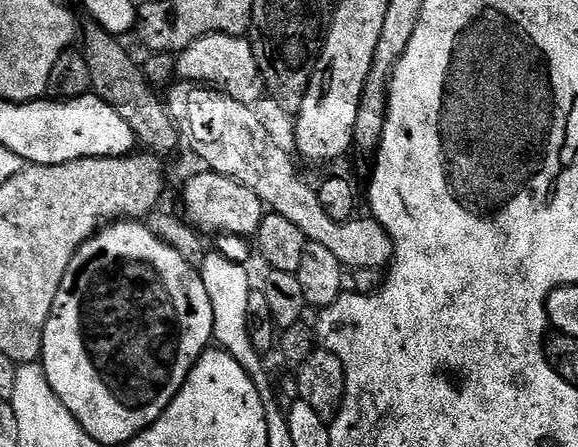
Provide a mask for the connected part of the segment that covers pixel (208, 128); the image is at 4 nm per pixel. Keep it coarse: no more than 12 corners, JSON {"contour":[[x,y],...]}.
{"contour":[[175,82],[165,103],[210,171],[344,269],[395,257],[373,218],[333,222],[252,105]]}

